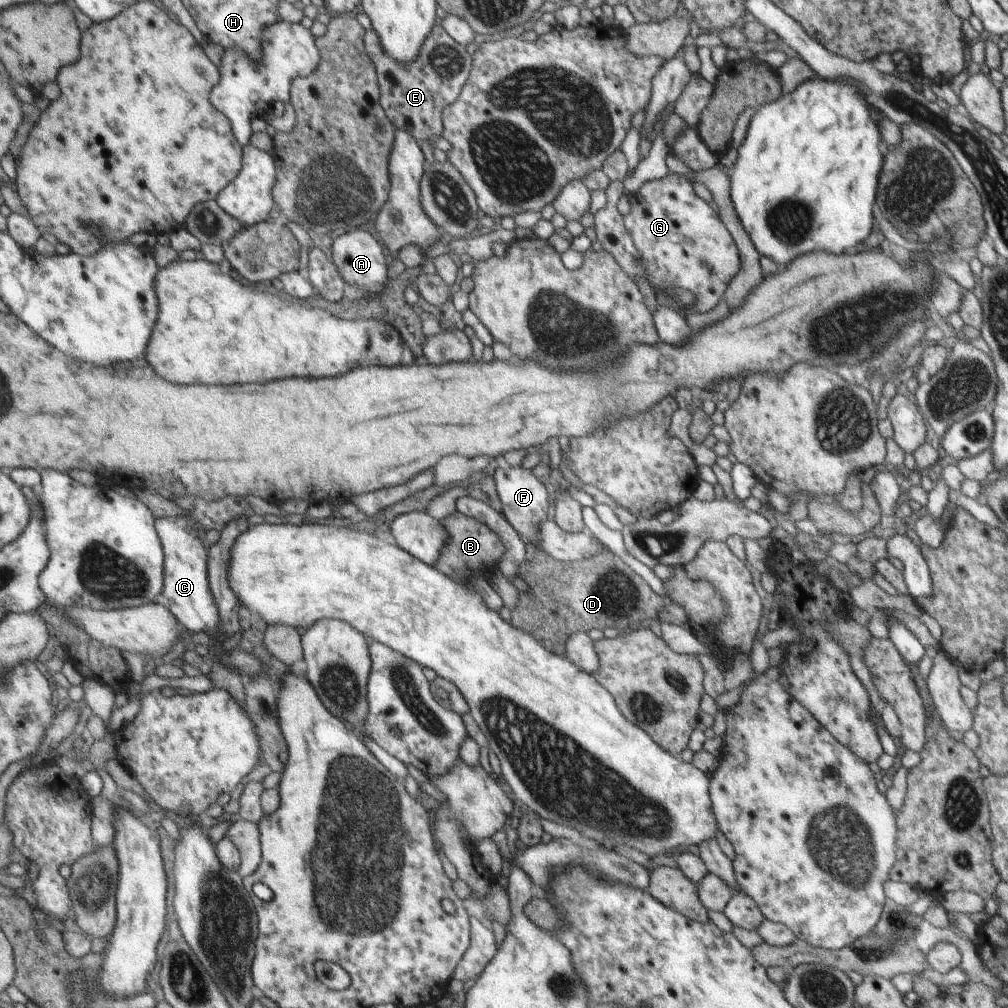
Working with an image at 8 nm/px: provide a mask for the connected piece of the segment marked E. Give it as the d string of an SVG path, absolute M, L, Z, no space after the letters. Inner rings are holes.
M437 24L435 28L430 32L427 39L421 46L421 52L417 54L417 58L409 64L401 64L393 58L389 58L383 50L381 50L381 44L377 40L376 32L373 30L365 30L365 36L361 36L361 40L364 40L365 52L372 60L372 64L376 65L377 80L380 81L380 105L383 106L388 119L392 122L393 126L396 126L399 130L405 130L409 133L409 136L413 136L413 140L429 140L433 136L441 136L441 112L443 108L455 102L455 98L459 95L463 84L466 84L467 74L469 68L471 68L471 56L467 54L467 50L463 46L453 41L451 37L445 33L445 30Z

